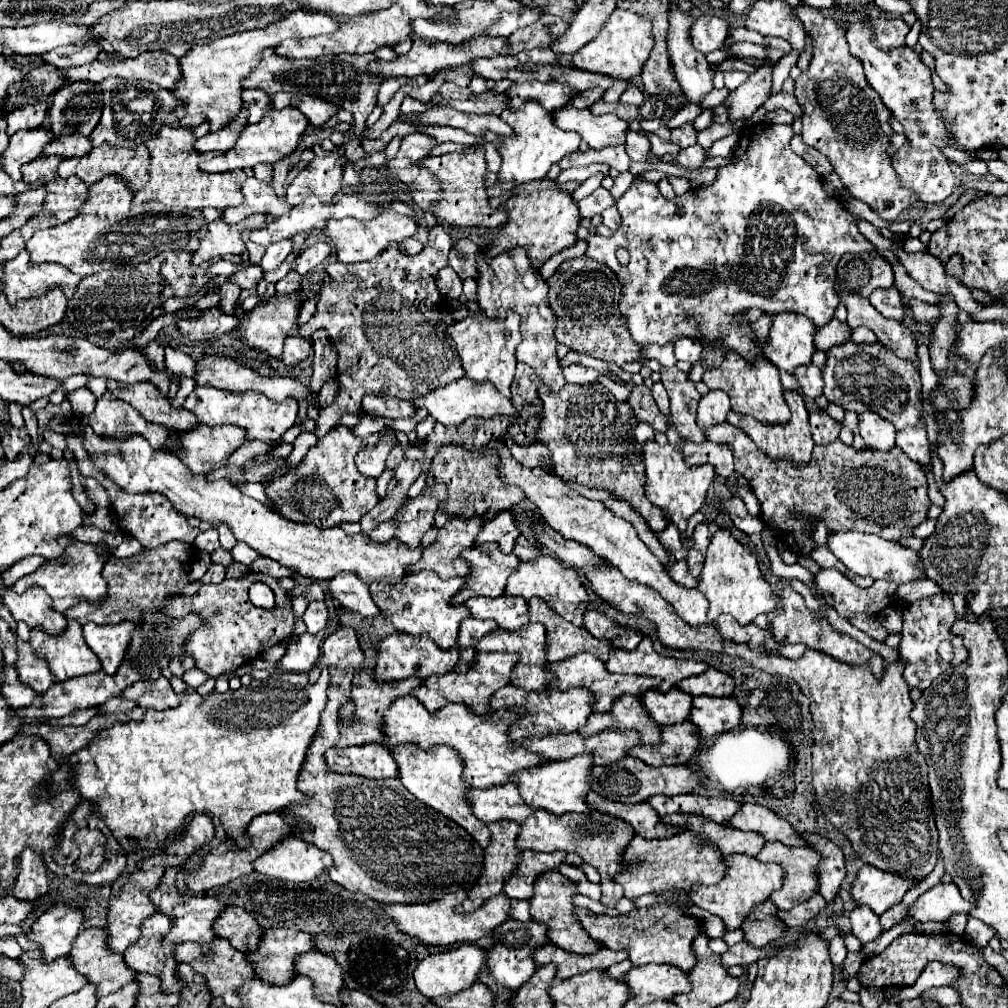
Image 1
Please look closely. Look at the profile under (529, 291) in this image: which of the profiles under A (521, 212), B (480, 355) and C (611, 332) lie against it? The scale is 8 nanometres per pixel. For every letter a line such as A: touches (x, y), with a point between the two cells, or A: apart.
A: touches (506, 251)
B: touches (520, 328)
C: touches (552, 310)

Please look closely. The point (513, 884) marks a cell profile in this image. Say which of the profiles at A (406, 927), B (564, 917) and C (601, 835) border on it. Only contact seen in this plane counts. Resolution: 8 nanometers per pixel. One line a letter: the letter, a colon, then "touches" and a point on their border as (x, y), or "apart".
A: touches (506, 895)
B: touches (536, 879)
C: touches (543, 851)

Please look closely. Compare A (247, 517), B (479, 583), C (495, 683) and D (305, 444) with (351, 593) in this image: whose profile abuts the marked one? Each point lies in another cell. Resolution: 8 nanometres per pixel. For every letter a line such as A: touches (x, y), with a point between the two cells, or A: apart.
A: touches (352, 574)
B: apart
C: apart
D: apart

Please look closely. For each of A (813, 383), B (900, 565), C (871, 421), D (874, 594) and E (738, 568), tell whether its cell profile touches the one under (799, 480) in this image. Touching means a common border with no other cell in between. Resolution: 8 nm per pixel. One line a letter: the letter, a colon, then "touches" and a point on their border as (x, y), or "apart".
A: apart
B: touches (845, 566)
C: touches (880, 450)
D: touches (847, 578)
E: apart

